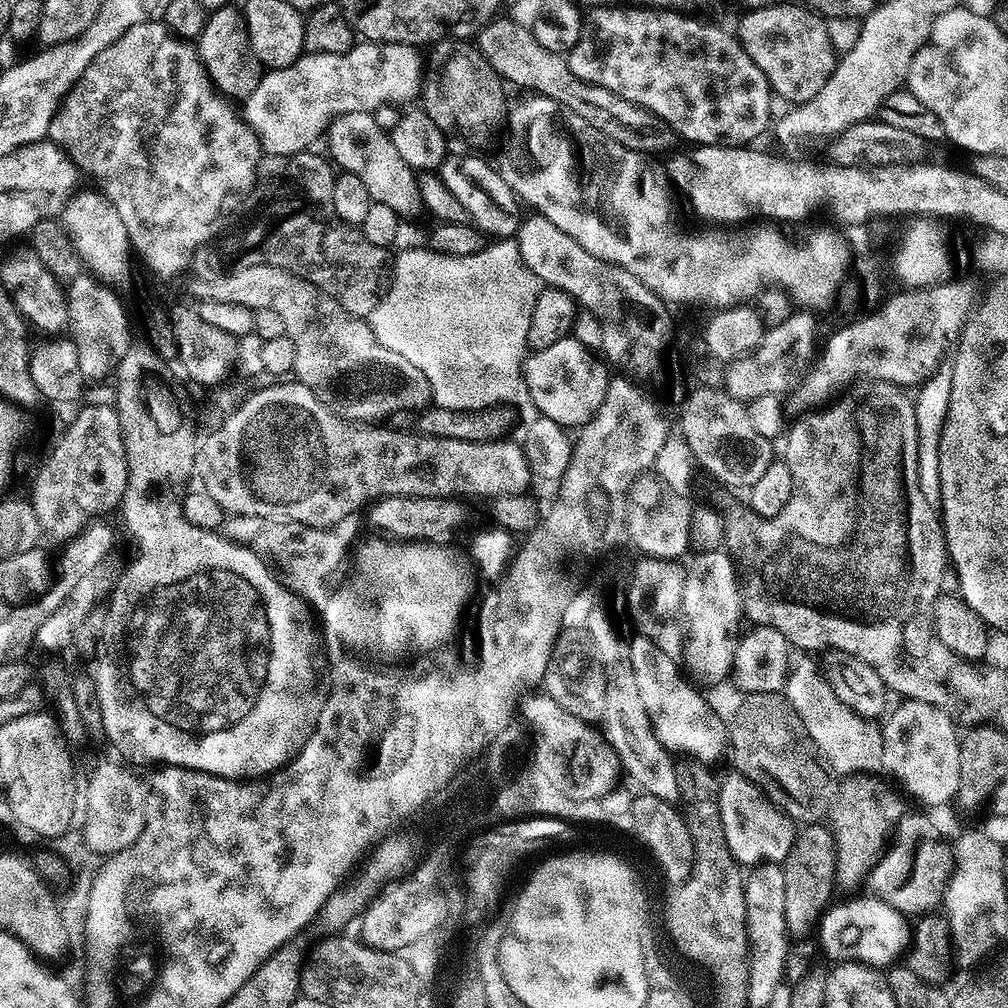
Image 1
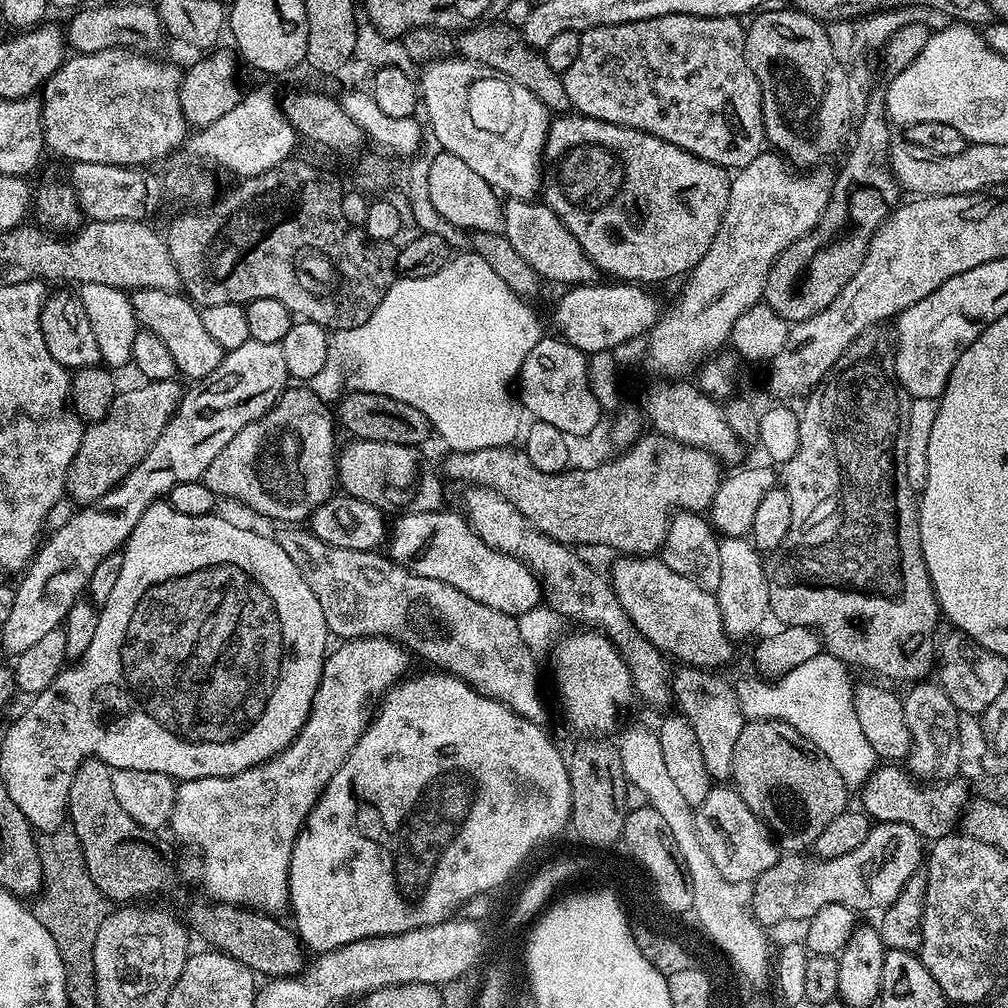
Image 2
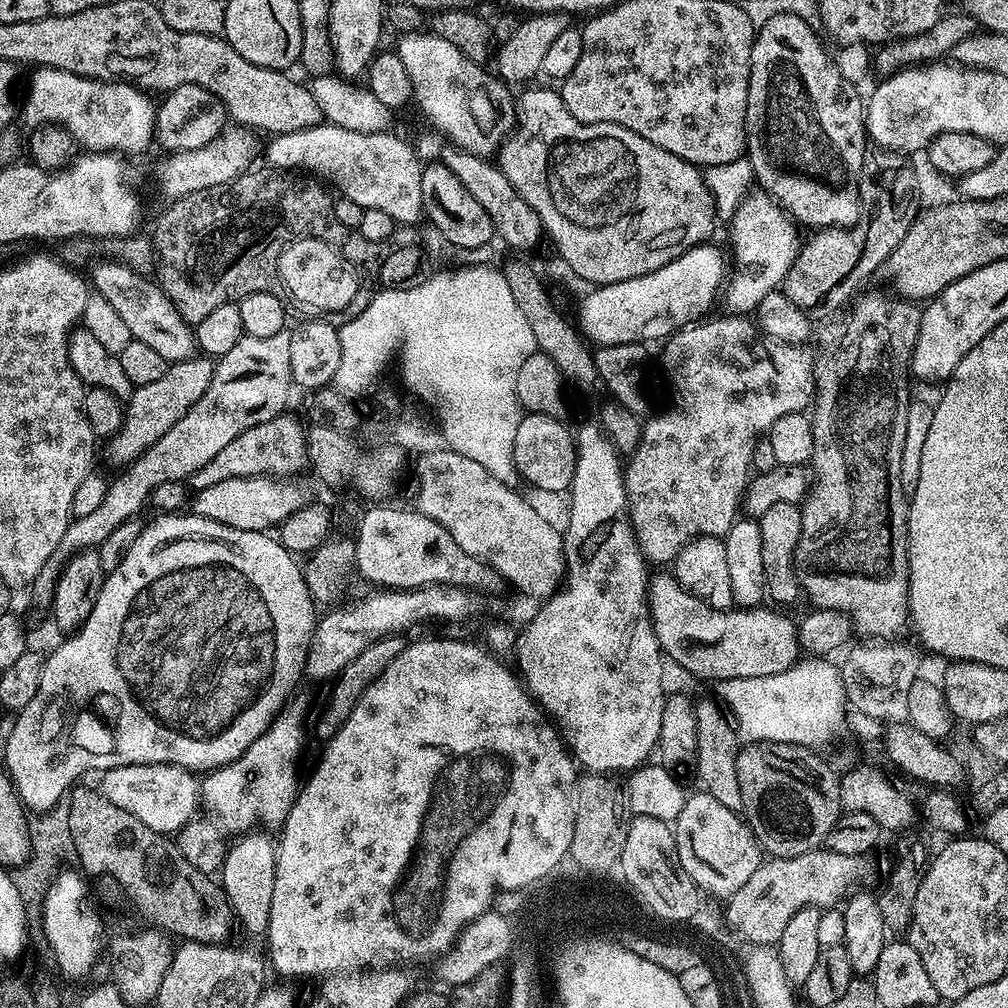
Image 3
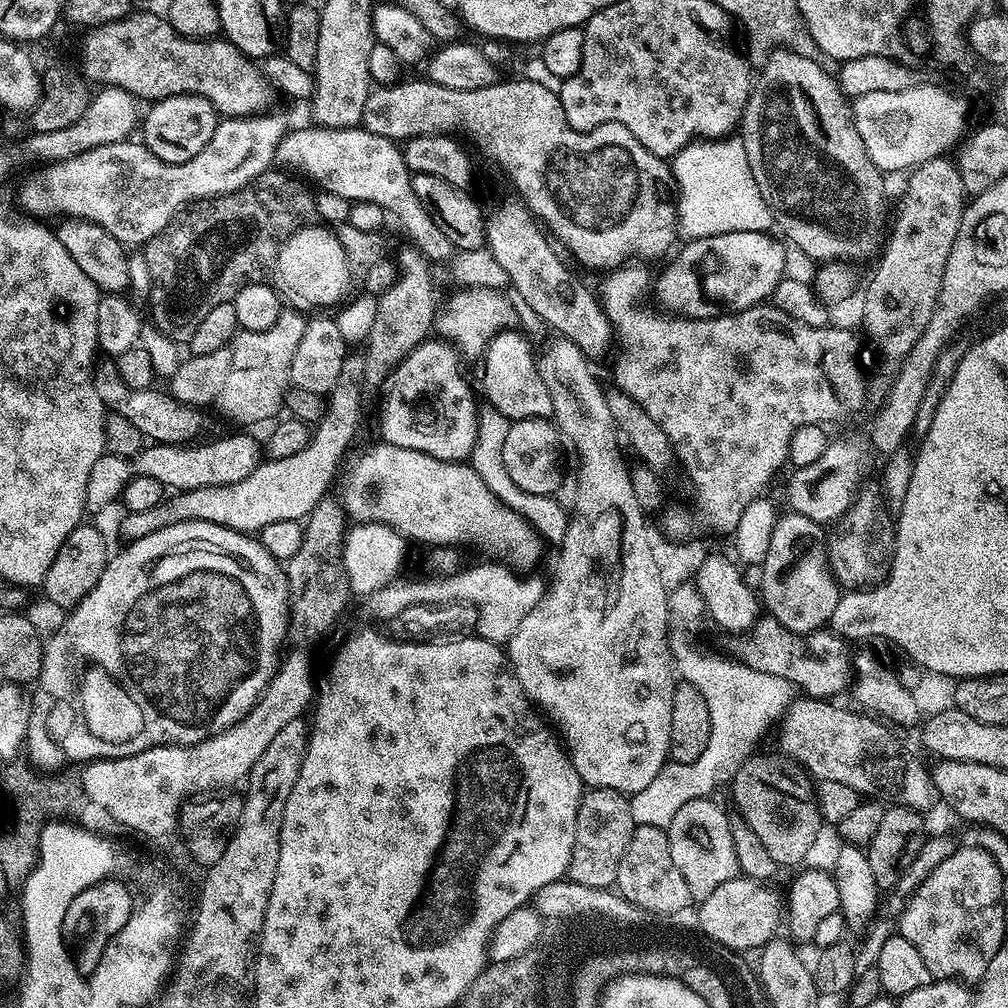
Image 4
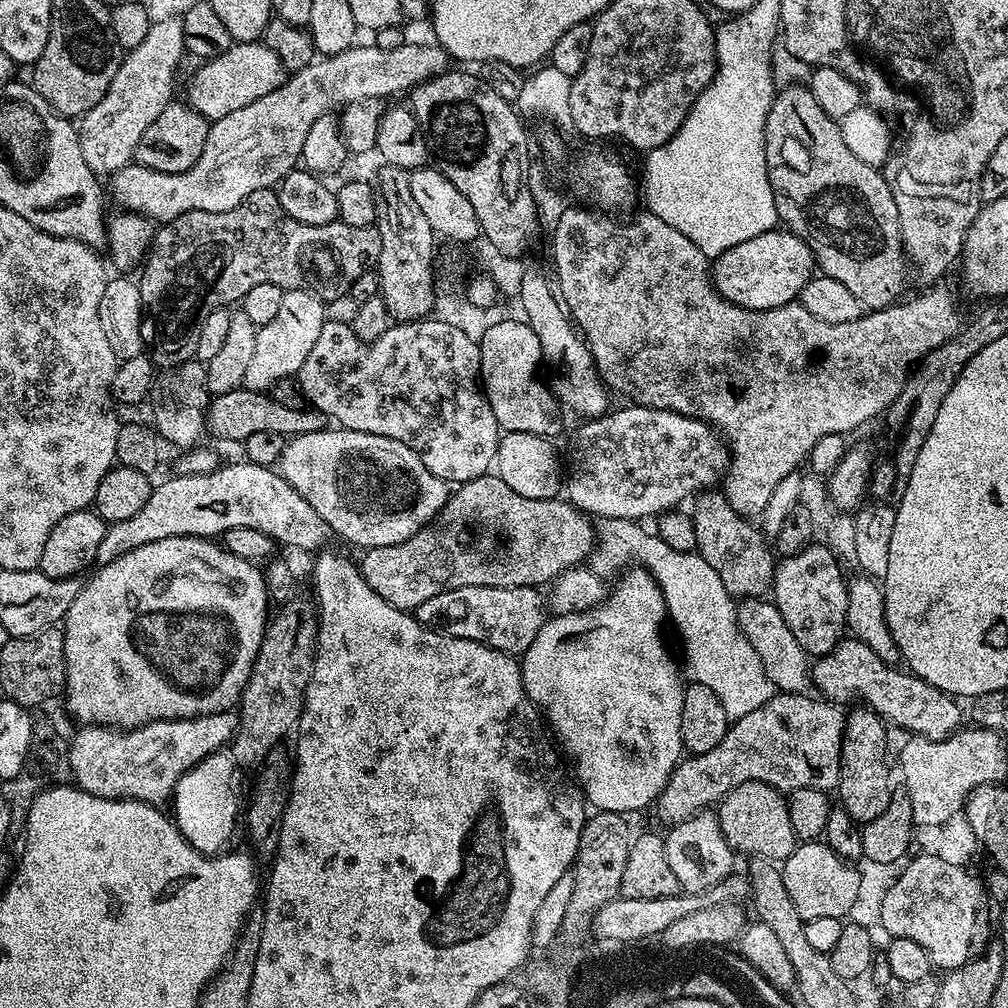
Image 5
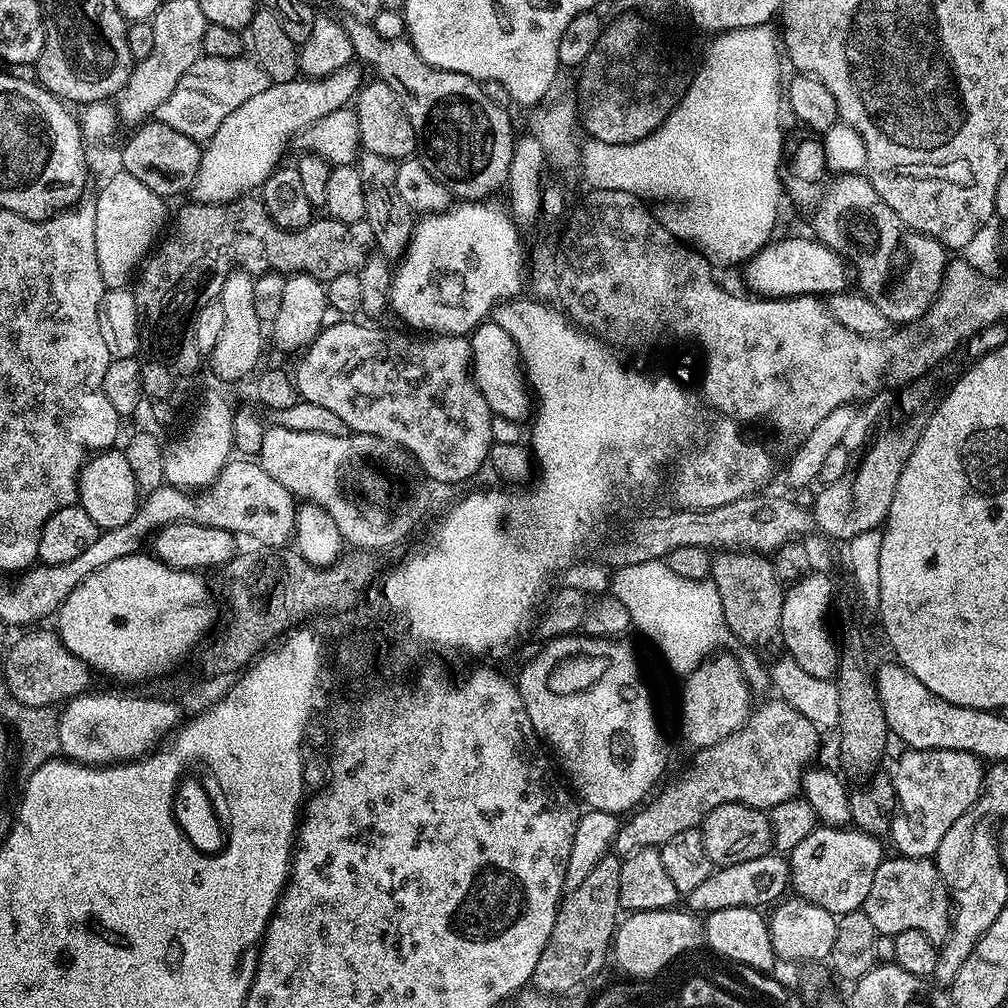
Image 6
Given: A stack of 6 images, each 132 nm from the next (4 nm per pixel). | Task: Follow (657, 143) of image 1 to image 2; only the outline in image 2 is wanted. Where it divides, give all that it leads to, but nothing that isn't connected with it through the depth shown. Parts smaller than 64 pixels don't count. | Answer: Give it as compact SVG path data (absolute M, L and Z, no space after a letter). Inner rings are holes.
M484 22L475 28L464 29L455 37L455 51L465 60L473 60L490 70L498 70L498 74L518 82L518 86L526 86L526 90L530 90L530 94L534 94L534 98L538 98L553 113L567 113L570 105L561 73L550 70L544 55L531 48L517 29L515 32L504 23Z

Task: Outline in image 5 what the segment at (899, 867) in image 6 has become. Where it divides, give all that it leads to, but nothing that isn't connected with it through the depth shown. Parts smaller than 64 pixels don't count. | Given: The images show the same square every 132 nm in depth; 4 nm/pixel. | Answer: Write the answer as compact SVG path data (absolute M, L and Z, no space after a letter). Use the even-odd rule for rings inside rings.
M925 854L917 855L899 869L900 877L885 890L880 900L880 924L888 931L889 937L910 938L910 942L918 942L918 946L926 950L933 969L961 968L985 955L992 928L994 932L994 916L992 920L985 881L976 877L971 867Z

